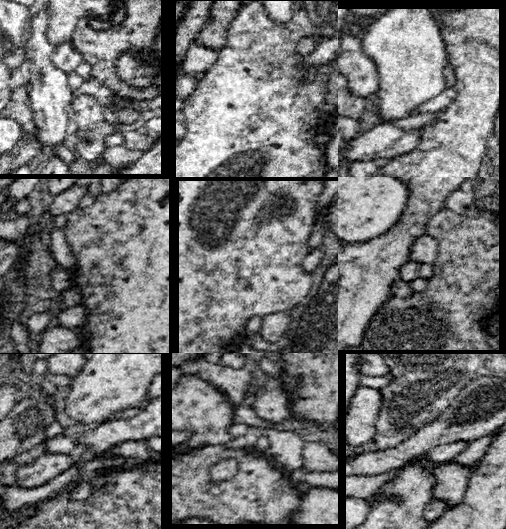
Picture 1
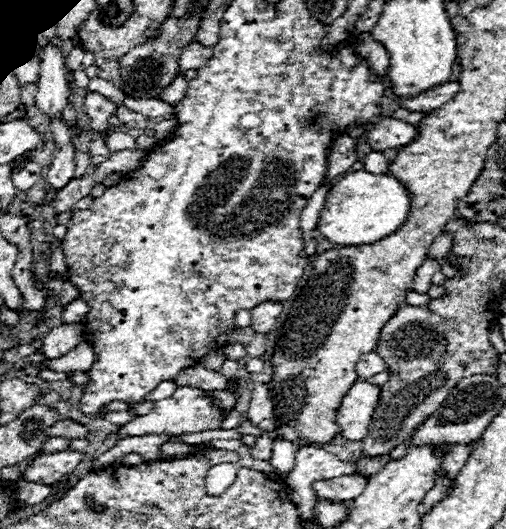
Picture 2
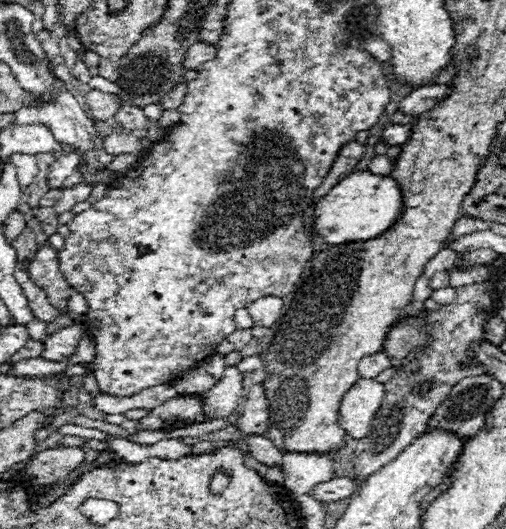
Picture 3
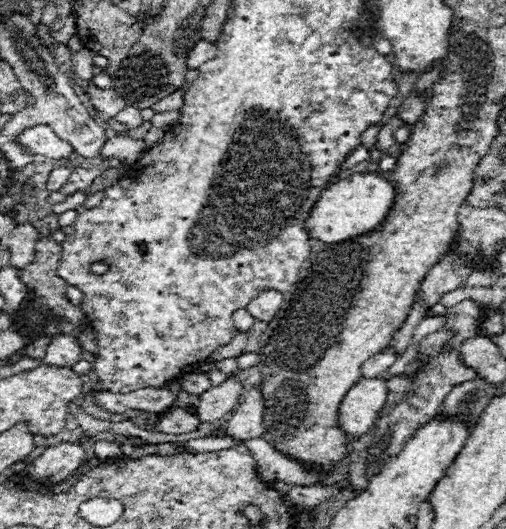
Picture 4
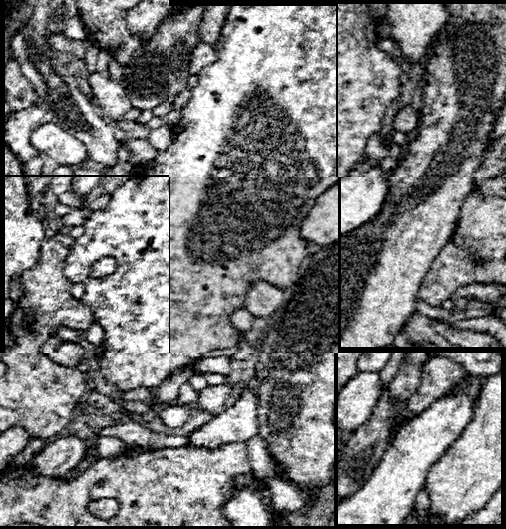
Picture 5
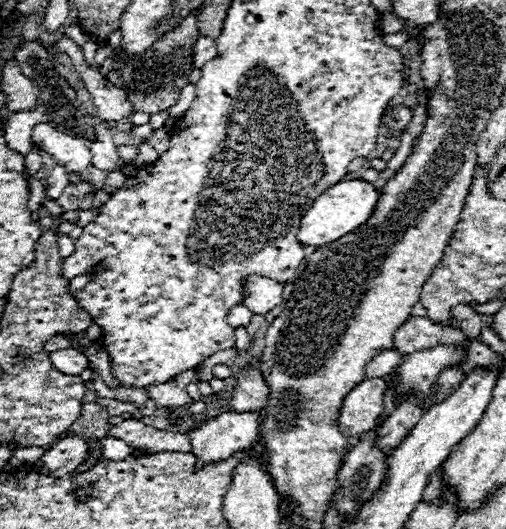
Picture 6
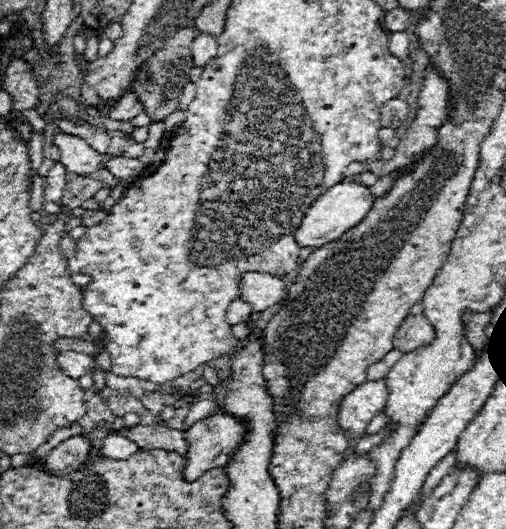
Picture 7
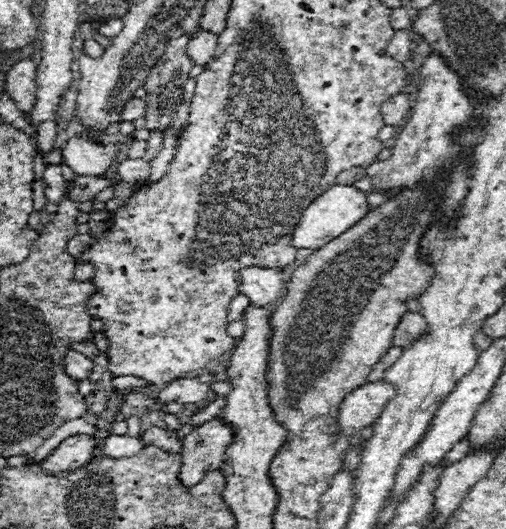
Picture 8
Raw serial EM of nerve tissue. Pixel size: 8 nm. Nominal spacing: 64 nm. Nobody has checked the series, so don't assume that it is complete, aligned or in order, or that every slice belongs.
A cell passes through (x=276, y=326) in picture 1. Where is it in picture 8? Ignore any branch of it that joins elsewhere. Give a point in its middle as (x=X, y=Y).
(x=261, y=285)

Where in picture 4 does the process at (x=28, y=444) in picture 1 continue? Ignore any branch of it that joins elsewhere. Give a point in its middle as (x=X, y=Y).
(x=0, y=452)

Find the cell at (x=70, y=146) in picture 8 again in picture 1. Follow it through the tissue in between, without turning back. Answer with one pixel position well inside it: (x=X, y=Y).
(x=2, y=134)

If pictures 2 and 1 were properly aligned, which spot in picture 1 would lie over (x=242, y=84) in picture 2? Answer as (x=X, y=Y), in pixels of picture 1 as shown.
(x=249, y=85)

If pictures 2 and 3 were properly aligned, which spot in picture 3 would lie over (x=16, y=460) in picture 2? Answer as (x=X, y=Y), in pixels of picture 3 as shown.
(x=16, y=460)

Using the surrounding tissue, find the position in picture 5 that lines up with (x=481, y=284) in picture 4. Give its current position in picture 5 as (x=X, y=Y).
(x=484, y=278)

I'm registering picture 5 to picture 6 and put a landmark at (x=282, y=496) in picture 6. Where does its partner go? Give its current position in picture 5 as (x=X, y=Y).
(x=278, y=493)

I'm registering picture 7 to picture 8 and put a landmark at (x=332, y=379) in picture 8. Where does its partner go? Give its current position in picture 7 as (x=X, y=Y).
(x=332, y=379)

